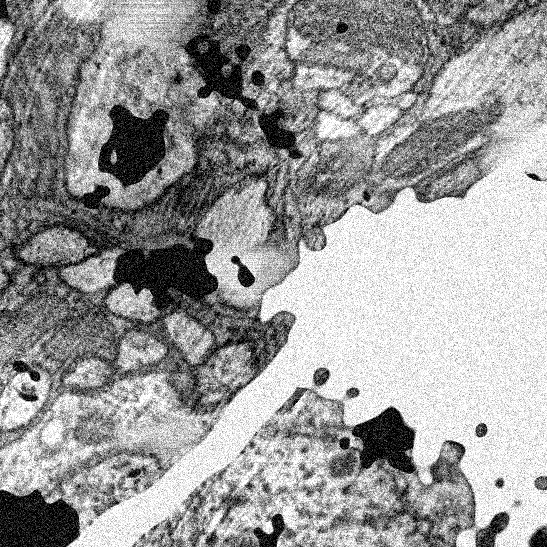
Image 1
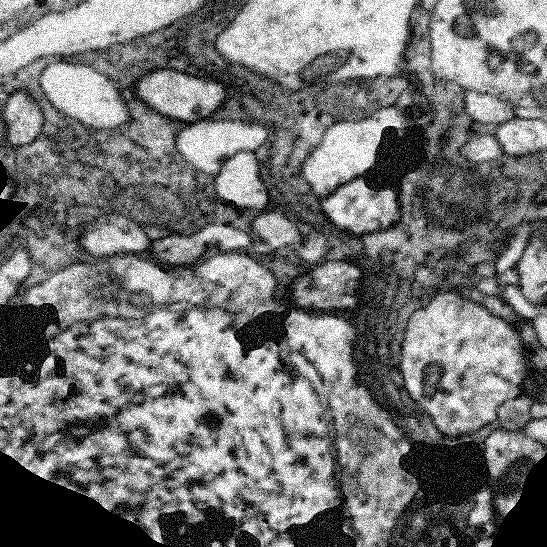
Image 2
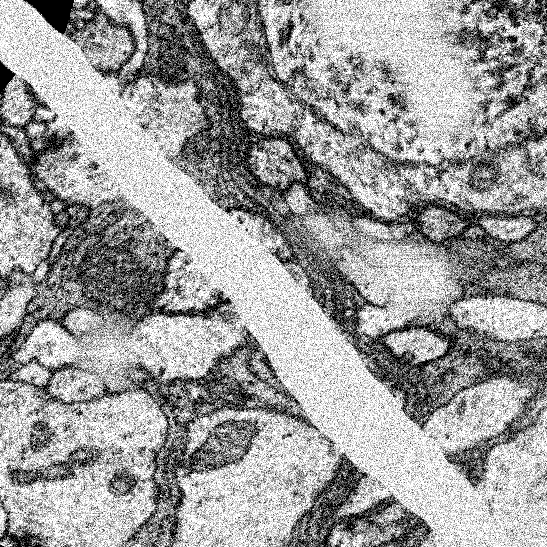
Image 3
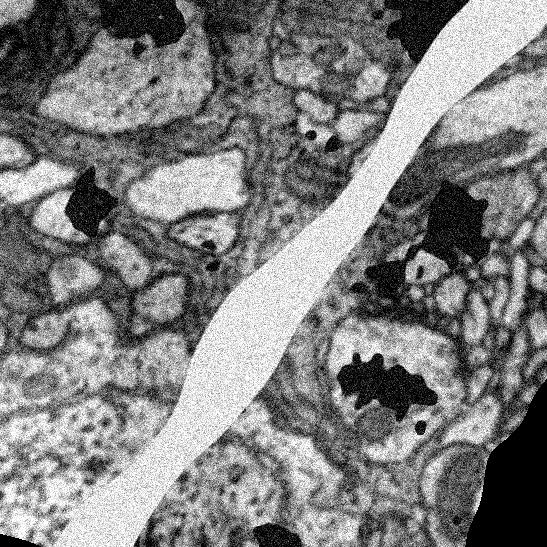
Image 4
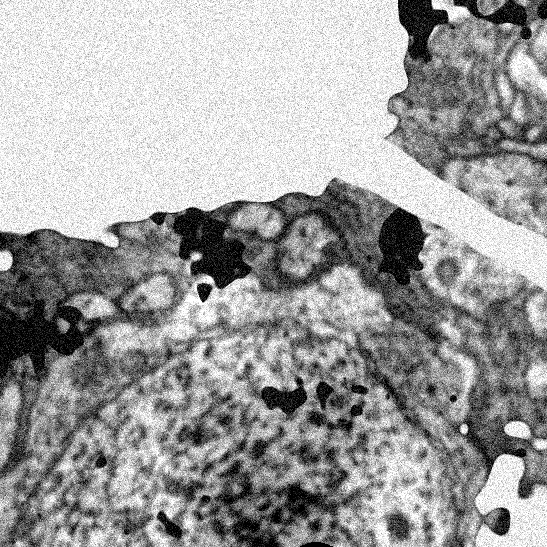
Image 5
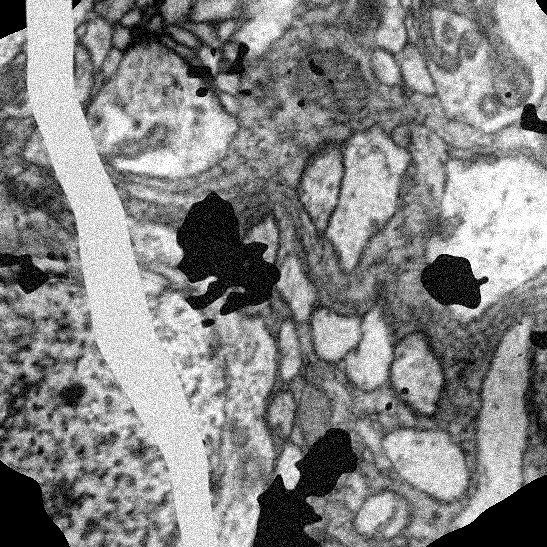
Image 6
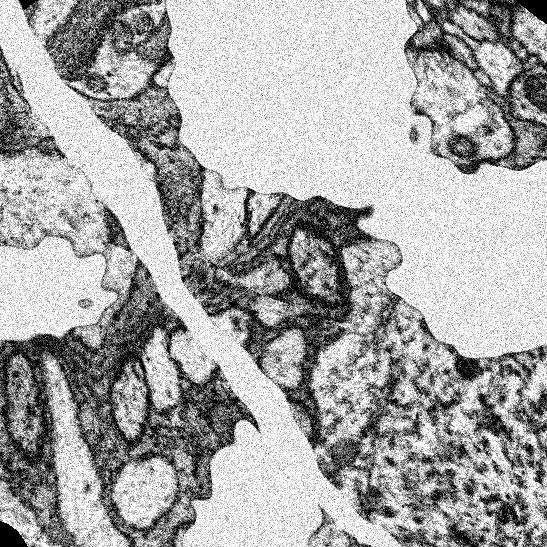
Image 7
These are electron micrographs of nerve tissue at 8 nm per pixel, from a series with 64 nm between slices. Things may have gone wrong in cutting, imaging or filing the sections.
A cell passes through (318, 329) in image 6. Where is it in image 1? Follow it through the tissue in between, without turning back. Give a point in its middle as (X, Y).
(141, 300)

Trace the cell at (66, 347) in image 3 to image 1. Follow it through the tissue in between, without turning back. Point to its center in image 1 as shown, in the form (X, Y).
(376, 120)

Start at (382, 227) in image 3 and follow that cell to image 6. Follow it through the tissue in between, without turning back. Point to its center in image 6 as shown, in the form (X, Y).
(290, 352)

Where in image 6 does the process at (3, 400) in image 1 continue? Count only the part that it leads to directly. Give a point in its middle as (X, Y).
(289, 476)

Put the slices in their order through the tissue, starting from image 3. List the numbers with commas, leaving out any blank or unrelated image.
3, 5, 2, 6, 7, 4, 1

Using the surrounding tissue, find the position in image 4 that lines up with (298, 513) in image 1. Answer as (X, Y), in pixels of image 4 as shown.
(187, 514)

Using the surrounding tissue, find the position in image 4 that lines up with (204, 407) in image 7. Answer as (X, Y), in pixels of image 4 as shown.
(21, 224)

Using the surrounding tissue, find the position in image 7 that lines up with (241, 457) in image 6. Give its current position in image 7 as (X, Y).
(337, 471)

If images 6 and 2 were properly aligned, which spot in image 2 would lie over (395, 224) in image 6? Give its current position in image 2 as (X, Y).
(317, 120)

